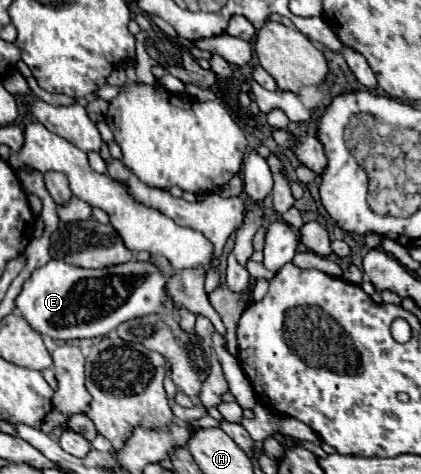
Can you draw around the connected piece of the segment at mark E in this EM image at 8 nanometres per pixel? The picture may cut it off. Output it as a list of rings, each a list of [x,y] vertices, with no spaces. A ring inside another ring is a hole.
[[[132,258],[126,264],[108,266],[102,270],[86,270],[64,264],[62,260],[50,260],[36,268],[24,282],[16,308],[22,318],[42,336],[54,340],[78,340],[106,336],[118,324],[146,316],[152,312],[174,314],[174,306],[166,296],[166,276],[150,262],[138,262]]]

